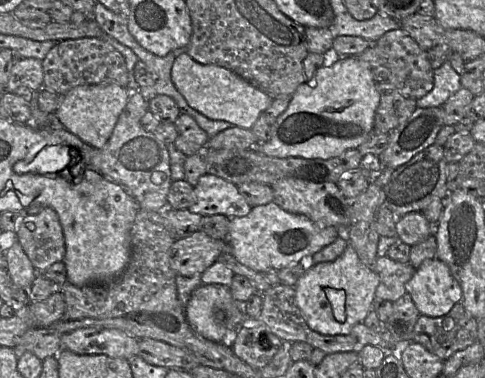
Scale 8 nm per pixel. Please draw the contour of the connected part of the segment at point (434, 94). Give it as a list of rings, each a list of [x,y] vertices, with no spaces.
[[[449,62],[434,69],[433,89],[424,97],[416,100],[417,107],[442,107],[451,95],[462,88],[460,75]]]

